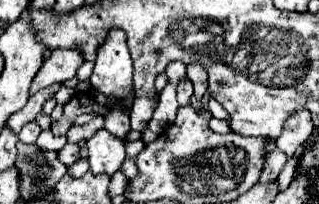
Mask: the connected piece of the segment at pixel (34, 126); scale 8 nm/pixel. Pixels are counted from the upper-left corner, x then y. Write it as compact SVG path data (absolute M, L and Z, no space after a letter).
M37 122L25 124L25 126L23 126L23 130L19 132L19 140L21 140L21 142L27 142L27 144L33 144L33 142L37 140L39 132L41 132L41 128L39 128L39 124L37 124Z

